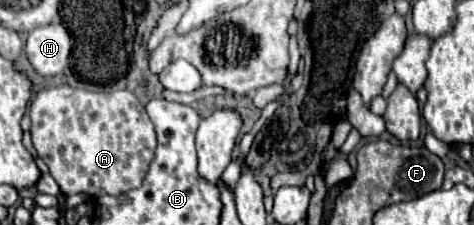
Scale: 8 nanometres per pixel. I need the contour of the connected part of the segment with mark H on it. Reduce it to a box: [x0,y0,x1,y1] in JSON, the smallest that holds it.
[25,22,71,76]

